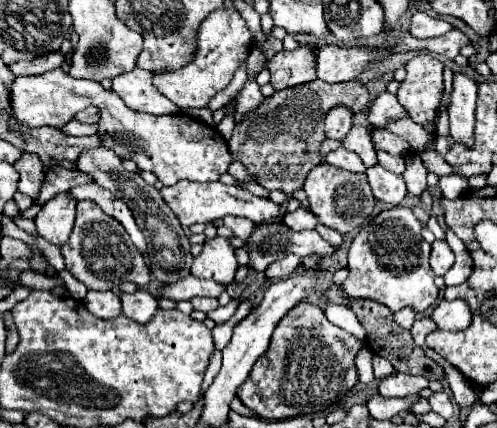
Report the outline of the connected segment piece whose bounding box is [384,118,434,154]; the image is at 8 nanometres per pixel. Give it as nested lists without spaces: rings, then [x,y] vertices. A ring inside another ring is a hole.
[[[400,118],[396,122],[390,122],[384,126],[384,130],[404,138],[416,154],[422,154],[424,150],[430,150],[434,146],[434,136],[424,132],[424,128],[420,128],[420,124],[412,122],[410,118]]]

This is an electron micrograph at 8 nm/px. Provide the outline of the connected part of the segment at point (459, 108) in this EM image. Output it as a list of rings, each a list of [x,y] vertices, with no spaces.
[[[454,74],[452,102],[448,108],[450,114],[450,136],[454,142],[464,144],[466,148],[474,146],[474,122],[476,122],[476,92],[478,84],[464,74]]]

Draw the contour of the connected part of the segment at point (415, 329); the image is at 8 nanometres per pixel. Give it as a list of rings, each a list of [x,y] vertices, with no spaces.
[[[424,316],[424,318],[416,320],[414,326],[412,326],[412,336],[414,336],[414,340],[416,340],[416,345],[427,350],[426,336],[428,336],[430,332],[434,332],[434,330],[436,330],[436,324],[434,324],[434,320],[432,320],[430,316]]]

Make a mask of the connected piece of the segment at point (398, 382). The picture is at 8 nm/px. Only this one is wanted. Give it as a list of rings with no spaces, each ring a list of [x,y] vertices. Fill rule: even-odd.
[[[396,372],[380,380],[378,392],[386,398],[404,398],[420,392],[426,386],[428,386],[428,380],[424,376],[408,376],[408,374]]]

